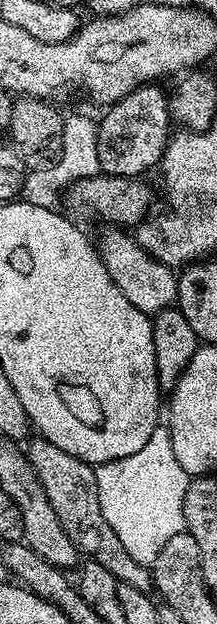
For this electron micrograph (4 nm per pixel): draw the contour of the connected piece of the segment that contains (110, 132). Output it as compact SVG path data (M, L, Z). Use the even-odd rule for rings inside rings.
M148 84L138 86L133 92L129 92L120 102L110 103L107 110L97 122L97 160L99 170L109 176L121 176L122 178L137 178L146 175L146 170L151 170L163 161L163 150L167 146L169 131L173 123L169 111L169 98L163 94L162 85Z

